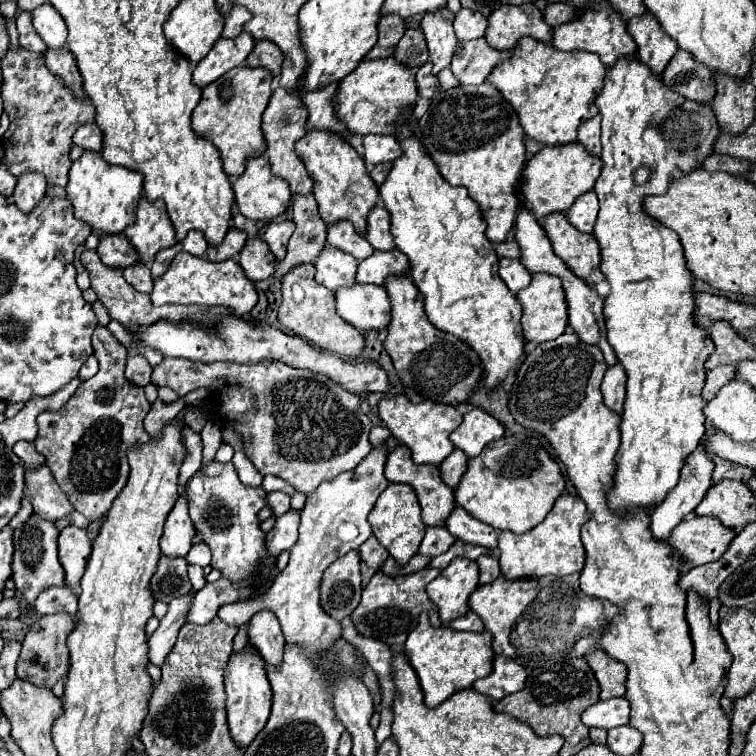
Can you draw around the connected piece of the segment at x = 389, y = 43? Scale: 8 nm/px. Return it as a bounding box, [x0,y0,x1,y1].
[366,15,404,59]

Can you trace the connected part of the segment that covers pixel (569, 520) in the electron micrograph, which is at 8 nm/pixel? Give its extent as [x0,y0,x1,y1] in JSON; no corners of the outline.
[500,493,588,579]

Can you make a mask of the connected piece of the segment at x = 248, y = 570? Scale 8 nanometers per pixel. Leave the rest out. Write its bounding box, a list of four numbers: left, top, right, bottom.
[186,461,276,597]

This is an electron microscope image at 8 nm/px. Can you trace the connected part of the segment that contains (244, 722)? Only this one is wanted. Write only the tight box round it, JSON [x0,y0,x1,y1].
[224,645,272,749]

